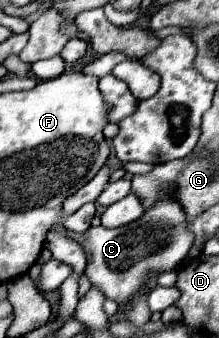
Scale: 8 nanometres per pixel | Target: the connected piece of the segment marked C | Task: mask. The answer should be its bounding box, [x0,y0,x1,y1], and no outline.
[52,196,194,304]

